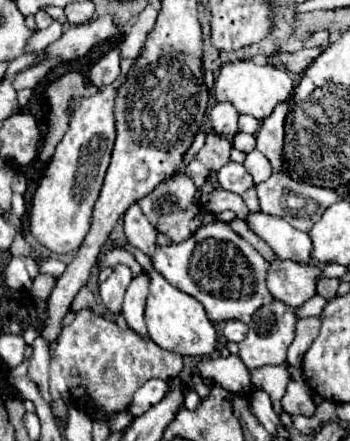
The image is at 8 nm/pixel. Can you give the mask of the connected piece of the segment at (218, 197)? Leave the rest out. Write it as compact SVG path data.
M210 181L206 183L206 187L202 187L202 197L200 197L200 203L204 209L208 211L214 211L214 213L220 213L220 211L234 211L240 219L248 219L248 207L244 205L242 197L240 195L234 195L230 191L216 191Z

